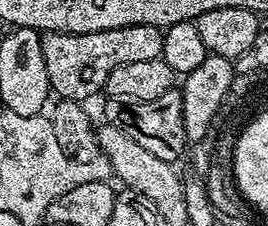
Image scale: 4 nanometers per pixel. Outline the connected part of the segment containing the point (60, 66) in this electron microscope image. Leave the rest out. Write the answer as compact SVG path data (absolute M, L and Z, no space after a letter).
M126 26L84 34L48 30L41 37L41 52L45 56L45 72L49 72L52 91L63 100L88 100L106 87L113 68L133 64L133 60L162 58L163 30L157 26Z

